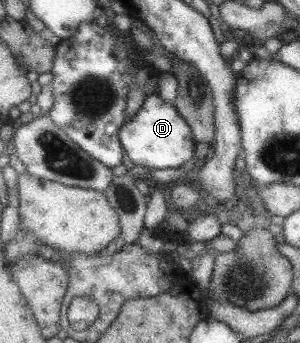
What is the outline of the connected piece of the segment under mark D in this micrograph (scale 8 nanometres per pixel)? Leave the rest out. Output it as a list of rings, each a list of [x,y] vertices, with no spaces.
[[[156,93],[144,97],[140,108],[131,117],[125,116],[124,122],[118,128],[117,137],[131,162],[148,169],[180,167],[183,162],[190,160],[197,144],[188,124],[174,108],[174,103],[164,102]]]

